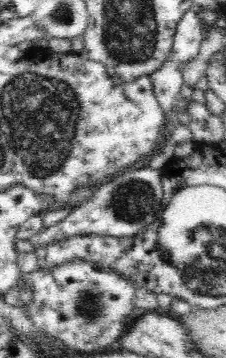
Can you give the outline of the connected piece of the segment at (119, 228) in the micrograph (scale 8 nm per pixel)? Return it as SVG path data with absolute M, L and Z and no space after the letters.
M137 169L115 176L109 183L98 185L92 197L85 203L71 208L68 215L55 225L43 227L28 241L33 251L62 239L85 234L111 237L129 237L151 225L164 208L164 186L162 171L155 169Z

